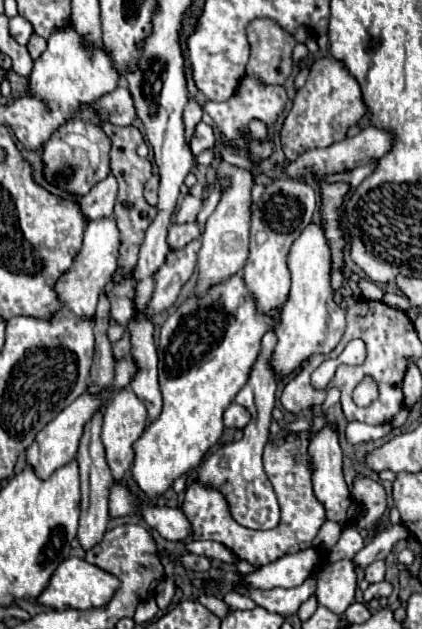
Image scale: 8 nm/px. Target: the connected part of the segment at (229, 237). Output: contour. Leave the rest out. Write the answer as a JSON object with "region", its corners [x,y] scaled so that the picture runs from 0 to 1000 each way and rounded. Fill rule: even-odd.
{"region":[[[524,256],[519,269],[514,269],[514,285],[528,285],[533,278],[547,281],[547,297],[538,304],[528,304],[528,313],[524,313],[514,332],[491,348],[486,367],[476,374],[481,390],[467,402],[472,444],[467,444],[462,469],[472,475],[476,475],[476,469],[486,469],[486,463],[495,463],[495,456],[528,450],[533,444],[562,437],[581,424],[581,415],[590,405],[590,348],[595,348],[590,326],[595,326],[600,278],[595,278],[595,272],[566,272],[562,266]]]}

